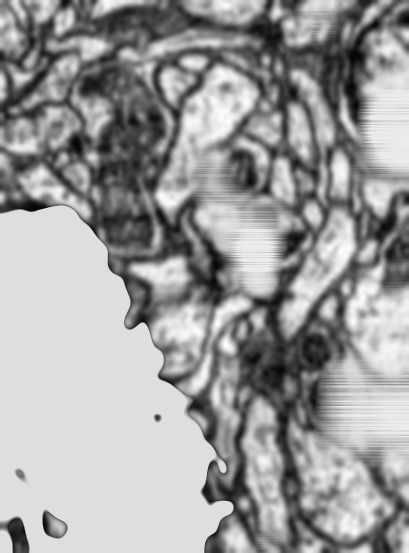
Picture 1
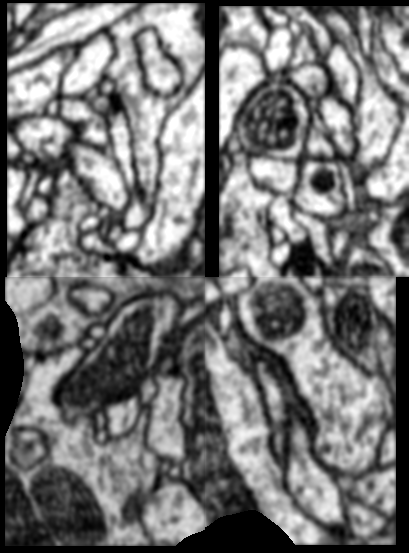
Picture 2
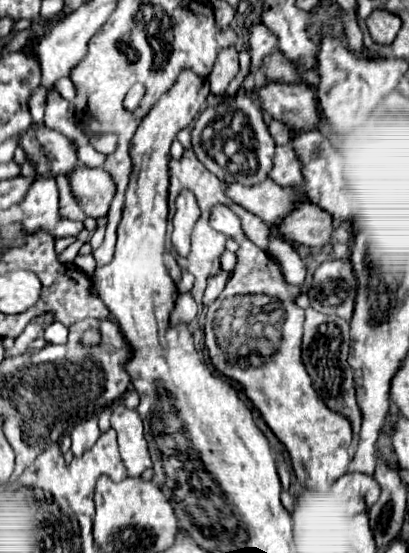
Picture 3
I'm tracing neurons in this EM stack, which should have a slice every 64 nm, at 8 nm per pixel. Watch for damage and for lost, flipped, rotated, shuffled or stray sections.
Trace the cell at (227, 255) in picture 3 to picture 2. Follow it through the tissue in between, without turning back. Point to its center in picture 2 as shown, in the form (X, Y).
(281, 255)

